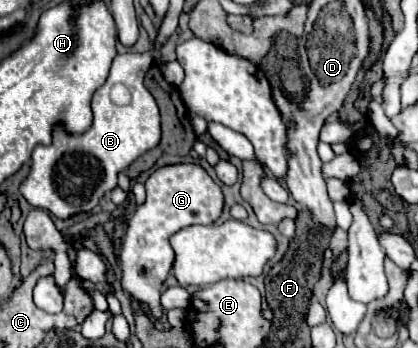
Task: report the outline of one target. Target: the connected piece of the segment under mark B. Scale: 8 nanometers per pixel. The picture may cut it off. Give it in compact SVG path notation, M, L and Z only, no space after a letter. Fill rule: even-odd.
M153 51L117 55L105 85L101 85L91 99L91 129L83 135L71 137L61 127L57 127L53 131L53 143L49 147L37 145L33 149L31 171L19 187L21 195L29 201L29 205L49 211L57 219L69 219L73 215L87 213L99 205L101 197L105 197L117 187L117 177L121 171L127 171L135 159L159 145L159 109L153 95L143 85L143 77L151 63ZM71 153L85 153L95 159L63 159ZM77 189L81 189L83 195L79 195Z

